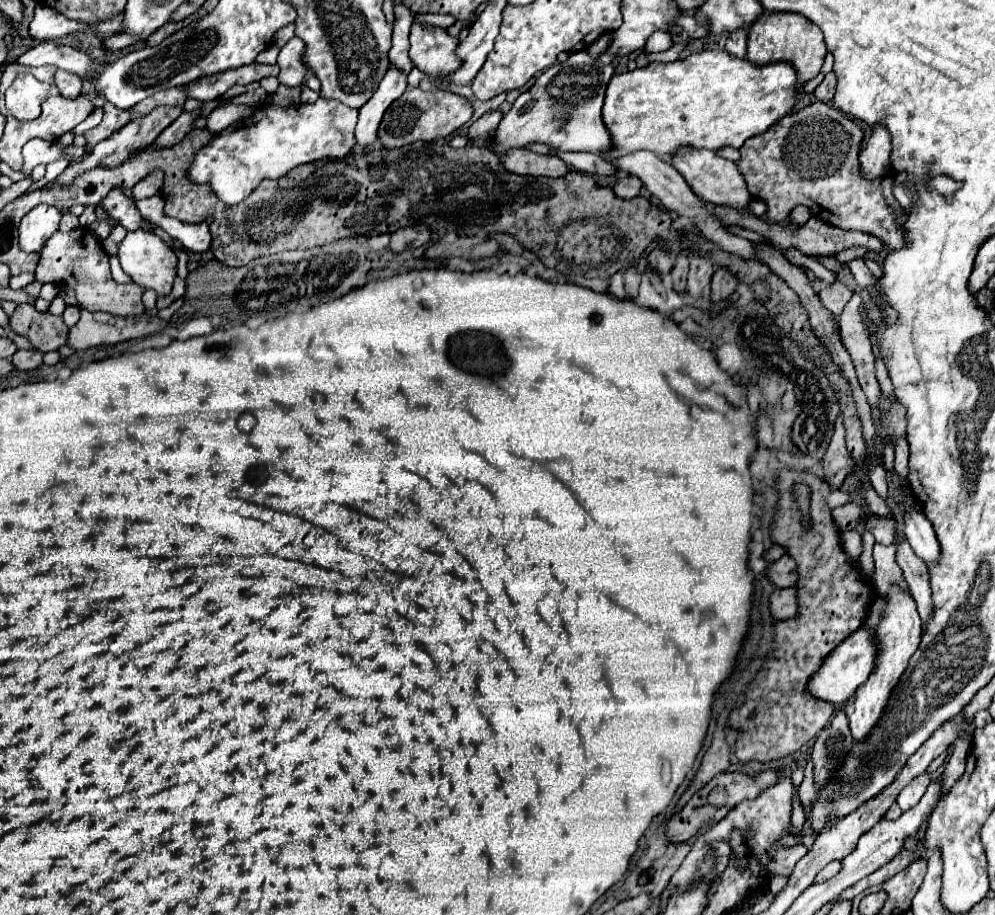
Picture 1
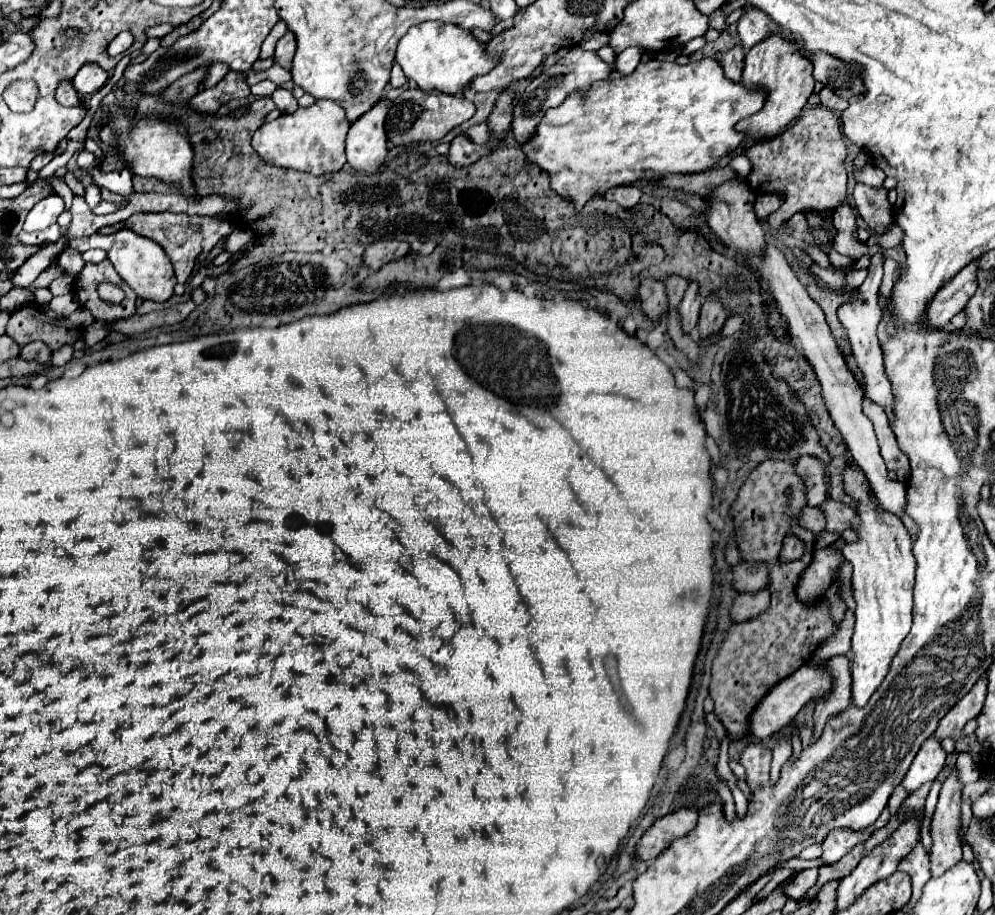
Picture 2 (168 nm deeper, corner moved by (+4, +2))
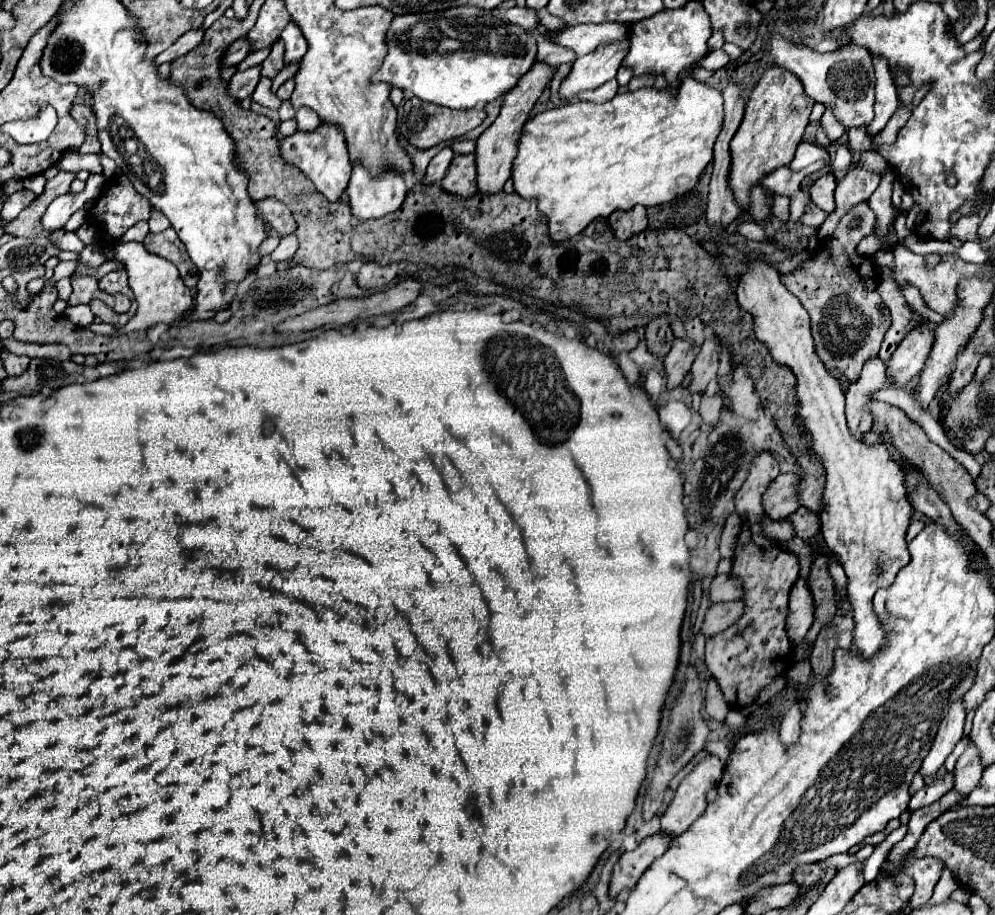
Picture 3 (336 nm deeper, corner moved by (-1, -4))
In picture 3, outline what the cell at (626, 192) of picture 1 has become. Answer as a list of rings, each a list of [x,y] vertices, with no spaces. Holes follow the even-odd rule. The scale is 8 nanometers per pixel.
[[[641,205],[631,211],[615,211],[609,217],[609,225],[619,241],[627,241],[647,229],[647,211]]]

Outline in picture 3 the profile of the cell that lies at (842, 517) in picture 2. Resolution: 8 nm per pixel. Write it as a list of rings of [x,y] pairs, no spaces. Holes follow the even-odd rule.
[[[799,507],[793,515],[787,517],[793,525],[793,531],[795,531],[795,537],[801,537],[801,539],[813,539],[817,533],[819,533],[819,515],[805,509],[805,507]]]

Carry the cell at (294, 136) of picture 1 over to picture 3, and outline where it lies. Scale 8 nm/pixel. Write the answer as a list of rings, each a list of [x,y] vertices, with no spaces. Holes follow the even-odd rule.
[[[319,125],[313,133],[297,131],[295,135],[283,139],[279,147],[281,147],[281,157],[287,163],[299,167],[305,175],[309,175],[317,191],[323,193],[331,203],[337,203],[343,197],[351,175],[351,165],[349,165],[349,153],[345,147],[343,133],[335,125]]]

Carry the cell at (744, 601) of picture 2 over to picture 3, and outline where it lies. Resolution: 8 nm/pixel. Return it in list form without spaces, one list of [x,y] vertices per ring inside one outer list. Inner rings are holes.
[[[739,601],[709,605],[705,611],[703,625],[701,625],[701,633],[705,637],[709,637],[709,635],[725,631],[741,617],[741,611],[743,611],[743,603],[739,603]]]

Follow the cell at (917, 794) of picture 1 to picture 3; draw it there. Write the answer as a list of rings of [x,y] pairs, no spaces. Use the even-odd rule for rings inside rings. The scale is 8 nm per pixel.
[[[959,699],[951,703],[949,713],[941,721],[933,747],[921,765],[921,775],[927,777],[937,773],[937,769],[945,763],[947,755],[953,751],[955,743],[963,737],[963,725],[965,725],[965,705],[963,705],[963,699]]]

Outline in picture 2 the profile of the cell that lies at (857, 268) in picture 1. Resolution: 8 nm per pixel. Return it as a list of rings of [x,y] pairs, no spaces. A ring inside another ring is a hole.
[[[842,203],[840,209],[832,215],[836,235],[834,235],[834,247],[840,255],[850,257],[852,261],[868,253],[868,247],[858,239],[858,225],[856,225],[856,213],[848,203]]]

